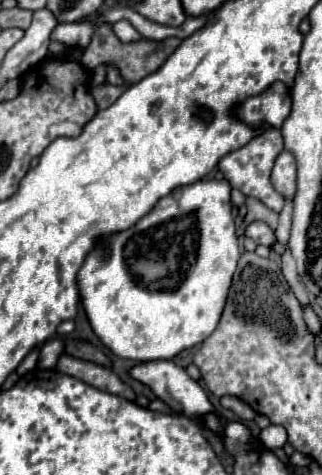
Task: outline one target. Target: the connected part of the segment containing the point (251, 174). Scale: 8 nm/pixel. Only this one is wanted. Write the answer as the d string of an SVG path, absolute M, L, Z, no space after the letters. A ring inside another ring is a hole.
M266 129L262 135L258 135L258 137L254 137L248 145L244 145L244 147L240 147L240 149L236 149L236 151L232 151L232 153L228 153L226 157L222 157L220 159L220 163L218 163L218 169L224 173L224 177L226 177L226 181L232 185L232 187L236 187L236 189L240 189L244 195L248 195L248 197L256 197L258 201L262 201L268 209L272 209L272 211L276 211L276 213L280 213L280 209L282 209L282 195L274 189L272 186L270 175L274 165L271 165L274 162L275 158L279 155L281 151L284 149L284 141L282 135L278 129ZM265 141L270 142L272 149L275 149L276 156L275 157L265 157L262 158L262 150L265 146Z

